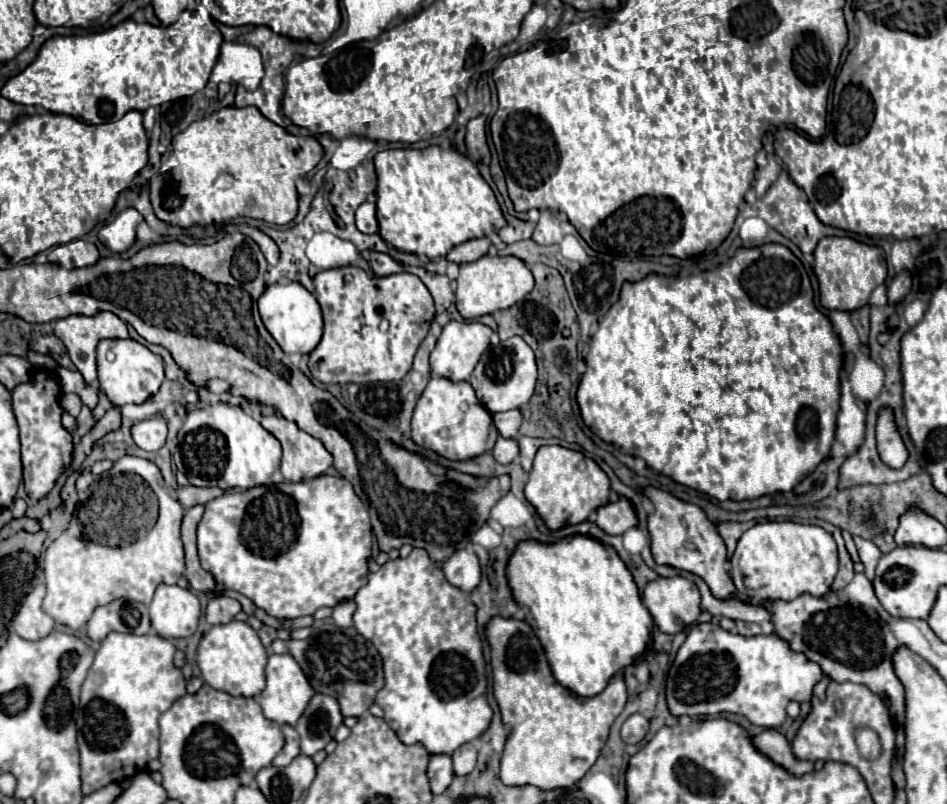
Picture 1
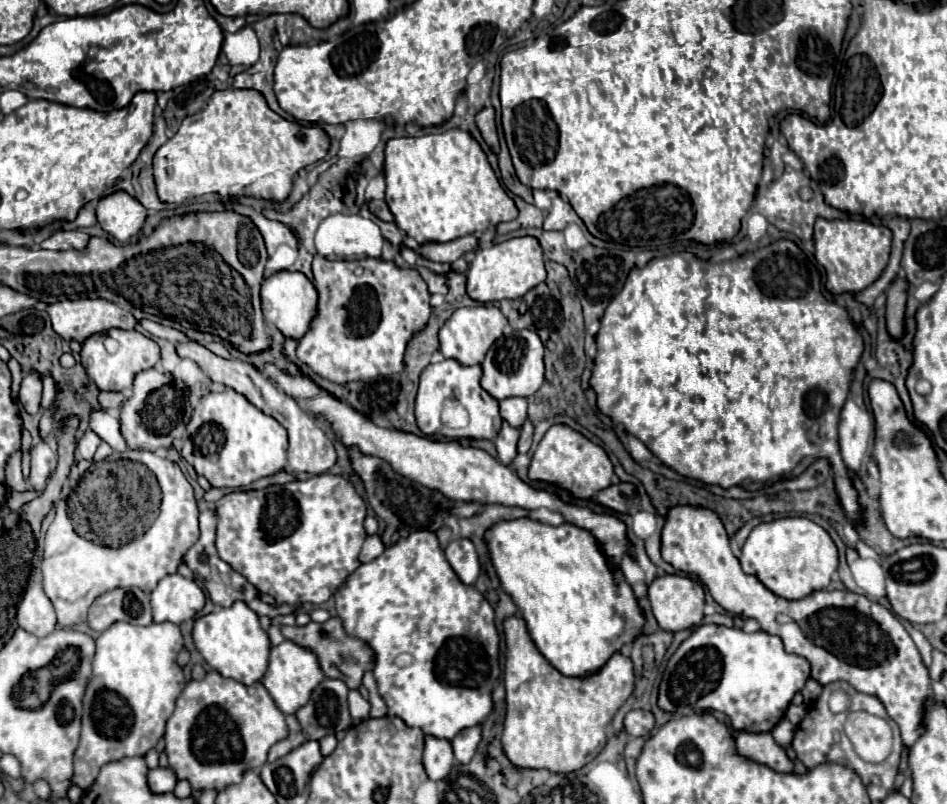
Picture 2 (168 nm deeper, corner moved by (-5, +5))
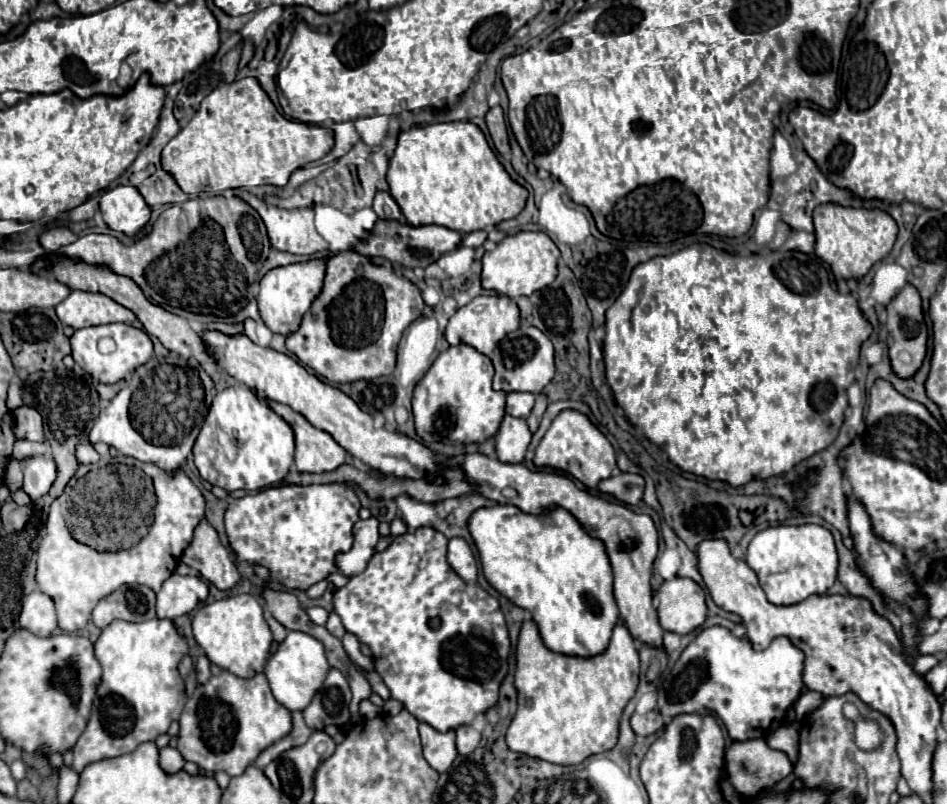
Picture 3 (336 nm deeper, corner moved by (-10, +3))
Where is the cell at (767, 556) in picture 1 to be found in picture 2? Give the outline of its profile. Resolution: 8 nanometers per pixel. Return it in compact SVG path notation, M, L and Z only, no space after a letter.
M786 517L786 519L776 519L770 523L760 523L750 531L750 535L742 547L742 553L740 553L740 565L748 575L756 575L778 597L802 599L802 597L810 595L812 591L828 587L832 573L838 567L838 549L834 545L832 537L820 525L812 523L806 517Z

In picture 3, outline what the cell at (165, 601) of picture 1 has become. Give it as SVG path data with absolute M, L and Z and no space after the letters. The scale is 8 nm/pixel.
M173 573L157 593L157 617L175 619L207 599L207 583L195 575Z

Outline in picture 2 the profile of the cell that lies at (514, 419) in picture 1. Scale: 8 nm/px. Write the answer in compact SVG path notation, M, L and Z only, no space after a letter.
M510 397L510 399L500 401L500 415L512 427L520 429L522 423L526 421L526 399L524 397Z

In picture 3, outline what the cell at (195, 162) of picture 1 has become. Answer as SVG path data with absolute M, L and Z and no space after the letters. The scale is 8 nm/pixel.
M255 77L237 79L227 85L213 89L199 105L199 111L163 149L163 169L169 171L177 185L189 193L219 193L235 187L257 187L257 185L279 185L289 181L289 175L305 163L317 161L333 147L333 131L319 125L307 125L283 117L271 103L269 95L259 87Z

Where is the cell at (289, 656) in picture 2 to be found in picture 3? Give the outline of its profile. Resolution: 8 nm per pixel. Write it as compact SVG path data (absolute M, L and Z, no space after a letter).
M289 631L285 641L279 643L277 653L271 655L269 661L265 663L263 673L269 679L275 699L283 707L287 707L289 711L303 711L311 703L315 691L319 691L323 679L327 677L329 663L327 663L323 645L315 637L311 637L303 631Z

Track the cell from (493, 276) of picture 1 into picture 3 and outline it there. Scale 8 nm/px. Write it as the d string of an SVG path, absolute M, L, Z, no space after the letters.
M519 231L517 235L505 237L495 251L483 255L483 275L481 283L485 289L493 289L499 295L507 295L511 299L531 295L547 285L551 285L557 277L557 261L561 253L557 245L543 231Z

